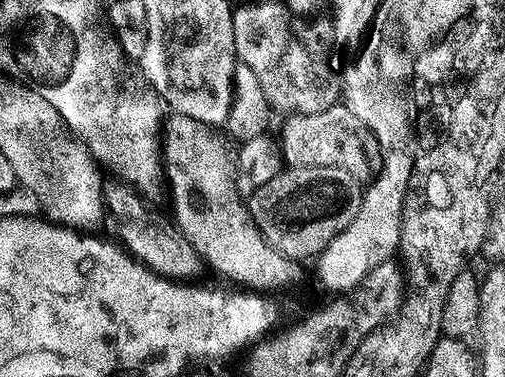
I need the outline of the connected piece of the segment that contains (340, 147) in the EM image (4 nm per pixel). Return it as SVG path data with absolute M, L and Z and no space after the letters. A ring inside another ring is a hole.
M340 103L325 111L292 113L286 118L283 134L278 134L277 144L281 156L288 166L305 167L333 166L349 171L353 179L367 183L378 174L383 165L383 152L369 127L346 104Z

